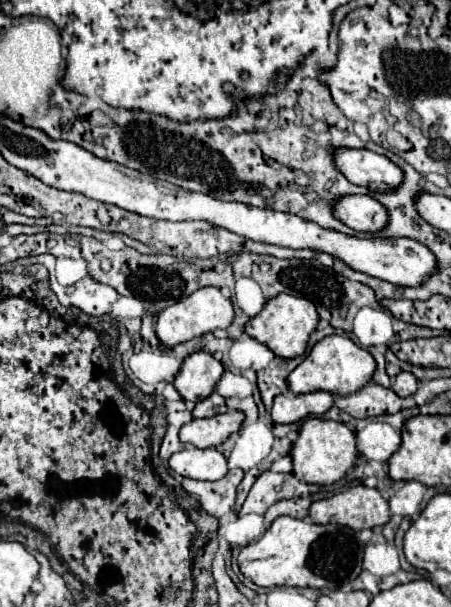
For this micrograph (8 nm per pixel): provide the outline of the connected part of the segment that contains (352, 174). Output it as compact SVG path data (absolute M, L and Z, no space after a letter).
M340 148L336 150L334 160L338 170L352 184L364 186L372 192L396 190L404 180L404 172L392 160L370 150Z

